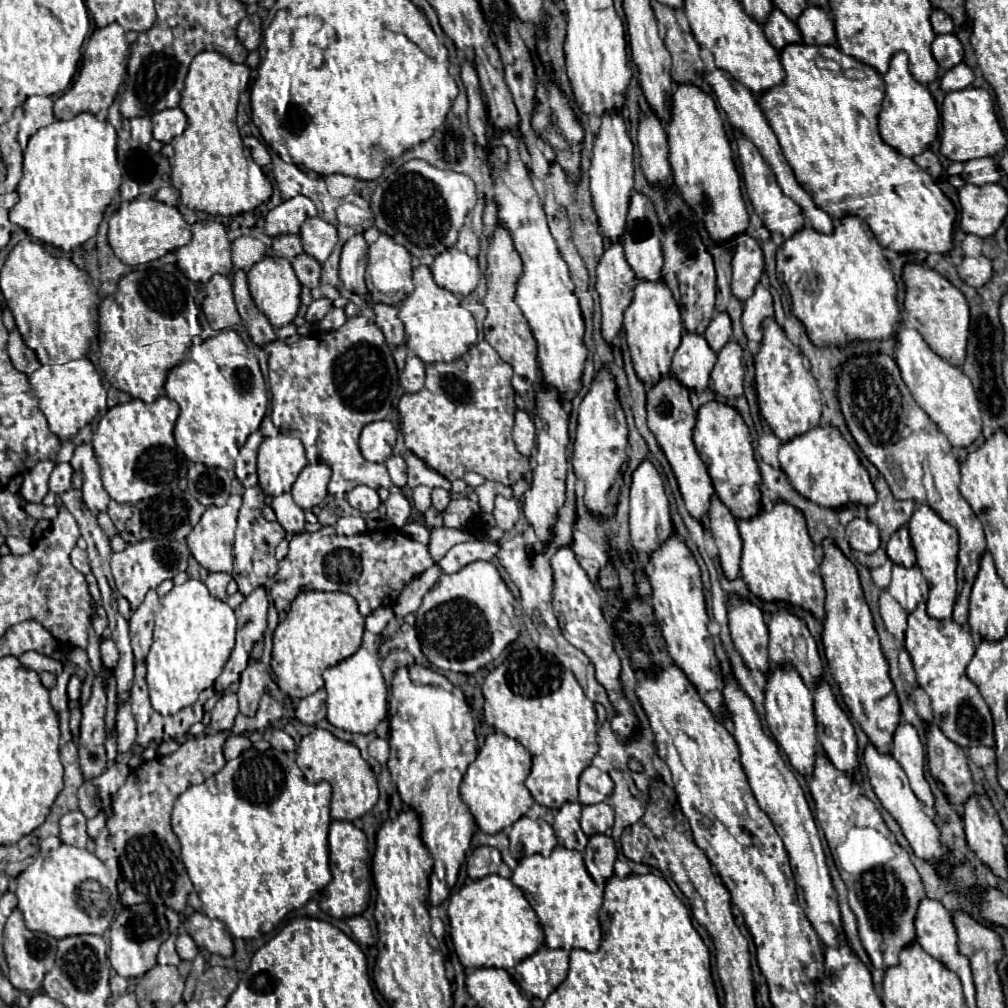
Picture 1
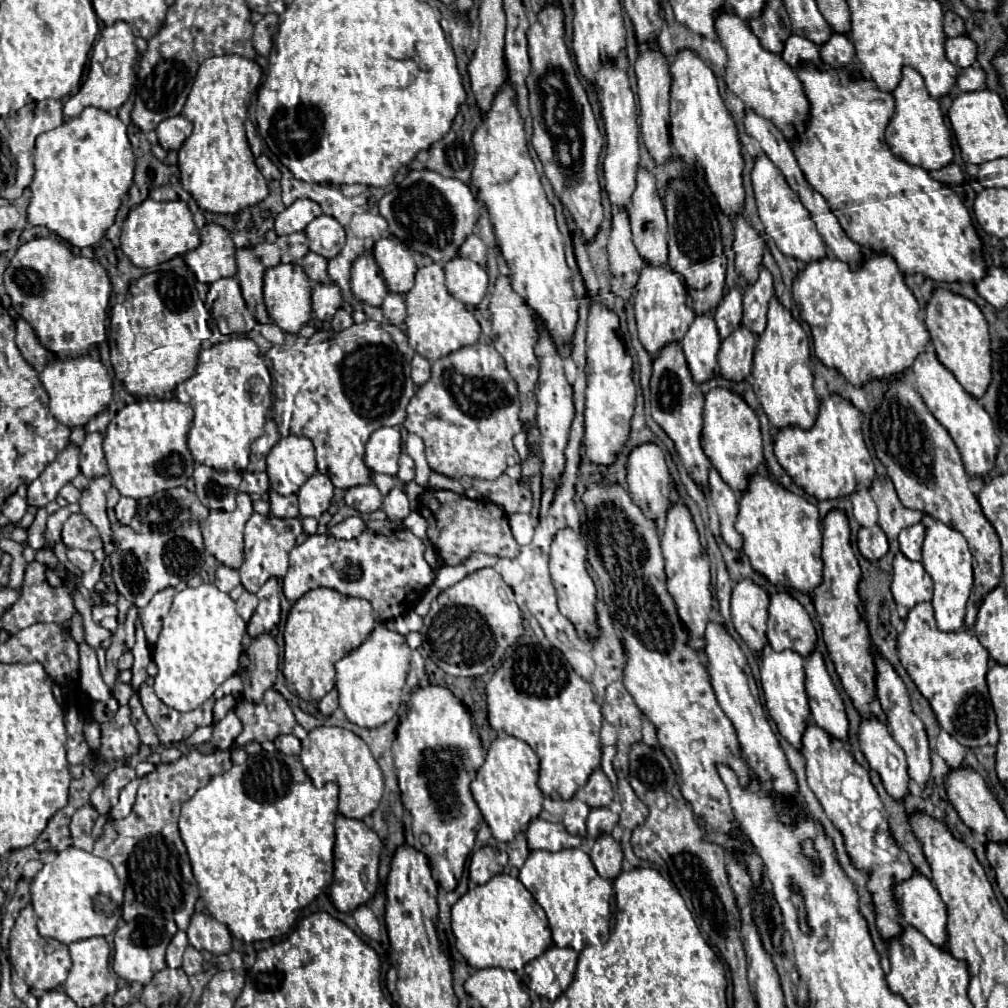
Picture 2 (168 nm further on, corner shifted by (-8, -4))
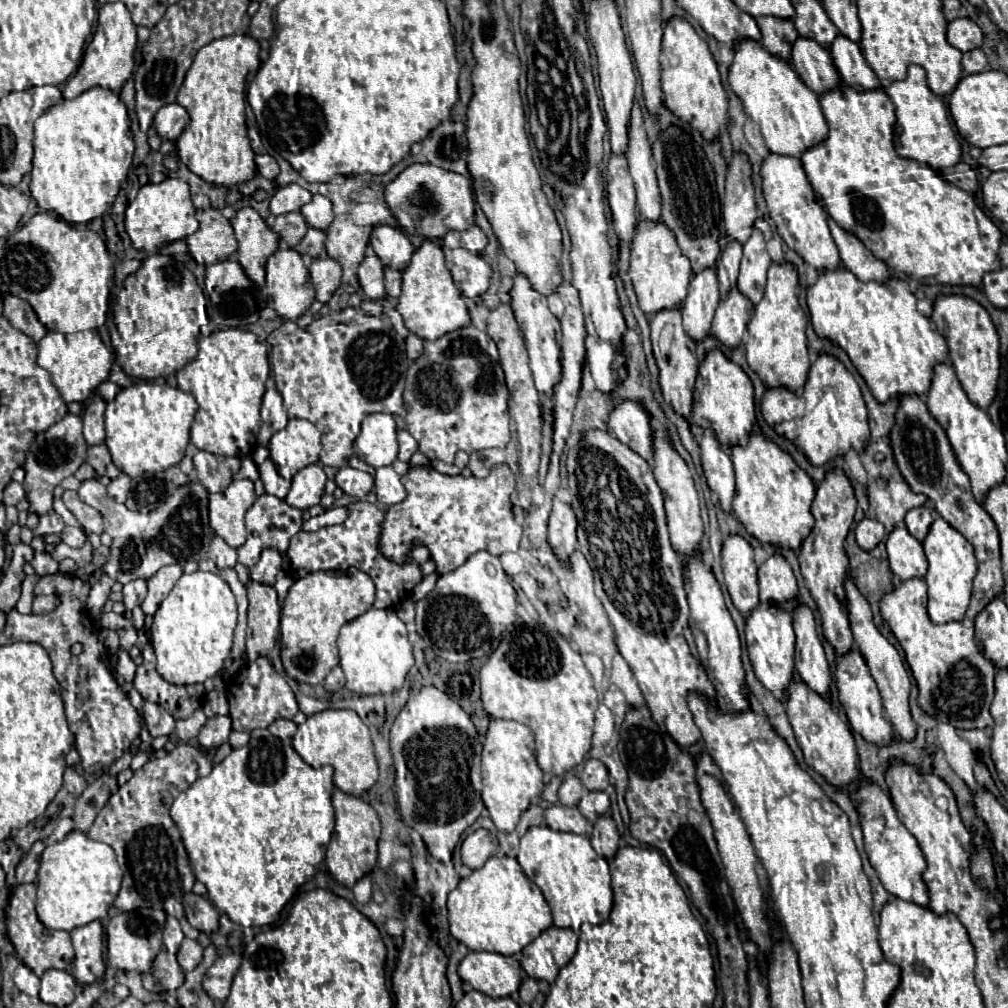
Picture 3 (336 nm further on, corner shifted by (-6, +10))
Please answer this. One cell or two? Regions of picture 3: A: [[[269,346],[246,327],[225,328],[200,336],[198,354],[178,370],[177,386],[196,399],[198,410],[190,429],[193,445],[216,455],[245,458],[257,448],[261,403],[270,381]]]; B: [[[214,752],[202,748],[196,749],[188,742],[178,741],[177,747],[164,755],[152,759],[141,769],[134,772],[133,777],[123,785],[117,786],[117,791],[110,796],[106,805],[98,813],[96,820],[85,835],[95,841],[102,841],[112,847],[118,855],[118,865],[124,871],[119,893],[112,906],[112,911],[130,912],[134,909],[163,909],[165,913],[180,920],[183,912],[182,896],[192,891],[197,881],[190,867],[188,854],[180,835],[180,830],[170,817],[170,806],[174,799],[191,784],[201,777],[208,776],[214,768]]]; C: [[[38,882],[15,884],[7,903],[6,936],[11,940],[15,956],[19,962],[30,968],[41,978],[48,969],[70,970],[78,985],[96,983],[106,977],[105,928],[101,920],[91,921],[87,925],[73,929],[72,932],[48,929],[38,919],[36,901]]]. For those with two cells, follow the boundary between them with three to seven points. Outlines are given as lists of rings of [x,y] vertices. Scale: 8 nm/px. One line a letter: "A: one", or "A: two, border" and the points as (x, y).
A: one
B: one
C: two, border (70, 932), (69, 935), (74, 951), (71, 969)

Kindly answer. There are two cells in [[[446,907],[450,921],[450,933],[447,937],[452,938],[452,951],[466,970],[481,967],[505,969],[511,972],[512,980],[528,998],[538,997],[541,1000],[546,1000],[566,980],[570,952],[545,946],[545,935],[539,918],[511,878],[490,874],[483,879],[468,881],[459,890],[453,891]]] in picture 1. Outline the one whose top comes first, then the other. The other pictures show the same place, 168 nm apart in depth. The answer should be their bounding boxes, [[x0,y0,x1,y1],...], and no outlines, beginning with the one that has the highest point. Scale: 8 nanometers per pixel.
[[446,874,545,972],[512,946,570,1000]]

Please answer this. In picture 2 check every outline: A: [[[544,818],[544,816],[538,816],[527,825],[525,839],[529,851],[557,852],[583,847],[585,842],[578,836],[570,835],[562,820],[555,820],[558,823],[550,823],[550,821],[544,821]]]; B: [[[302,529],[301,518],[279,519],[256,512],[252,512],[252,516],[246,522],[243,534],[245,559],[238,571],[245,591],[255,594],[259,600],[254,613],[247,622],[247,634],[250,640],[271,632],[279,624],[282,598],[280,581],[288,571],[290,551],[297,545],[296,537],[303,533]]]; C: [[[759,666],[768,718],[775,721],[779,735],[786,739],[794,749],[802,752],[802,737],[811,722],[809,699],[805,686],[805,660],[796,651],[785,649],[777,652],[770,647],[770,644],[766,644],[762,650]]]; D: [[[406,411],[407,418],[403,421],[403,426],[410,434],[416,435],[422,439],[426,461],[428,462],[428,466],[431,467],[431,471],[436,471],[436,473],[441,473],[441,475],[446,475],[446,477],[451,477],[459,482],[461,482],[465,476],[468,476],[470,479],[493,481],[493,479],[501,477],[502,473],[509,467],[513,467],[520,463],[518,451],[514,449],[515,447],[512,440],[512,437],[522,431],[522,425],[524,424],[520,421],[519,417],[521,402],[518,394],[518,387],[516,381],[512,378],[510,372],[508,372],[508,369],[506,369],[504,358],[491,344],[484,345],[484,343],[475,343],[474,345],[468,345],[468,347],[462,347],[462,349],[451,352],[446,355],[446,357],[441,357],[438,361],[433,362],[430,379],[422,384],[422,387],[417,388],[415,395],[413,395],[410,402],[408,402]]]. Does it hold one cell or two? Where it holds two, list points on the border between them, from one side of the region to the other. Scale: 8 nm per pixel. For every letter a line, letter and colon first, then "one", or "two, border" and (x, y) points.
A: one
B: two, border (279, 581), (274, 577), (270, 577), (254, 593)
C: one
D: one

